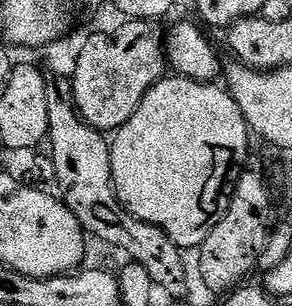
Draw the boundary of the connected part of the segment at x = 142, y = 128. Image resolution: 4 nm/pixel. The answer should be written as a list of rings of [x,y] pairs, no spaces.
[[[166,76],[149,89],[147,96],[143,96],[139,108],[135,108],[135,116],[131,116],[131,120],[127,120],[127,124],[123,124],[120,130],[112,135],[109,155],[113,169],[113,189],[116,190],[117,198],[126,210],[137,217],[139,221],[159,227],[177,247],[200,248],[207,240],[211,228],[215,228],[215,224],[219,224],[222,214],[229,207],[229,201],[233,199],[233,190],[237,187],[237,180],[241,177],[241,171],[246,165],[245,157],[249,154],[249,138],[251,139],[249,125],[245,123],[243,112],[239,108],[239,104],[235,104],[228,89],[217,84],[197,82],[194,78]]]

